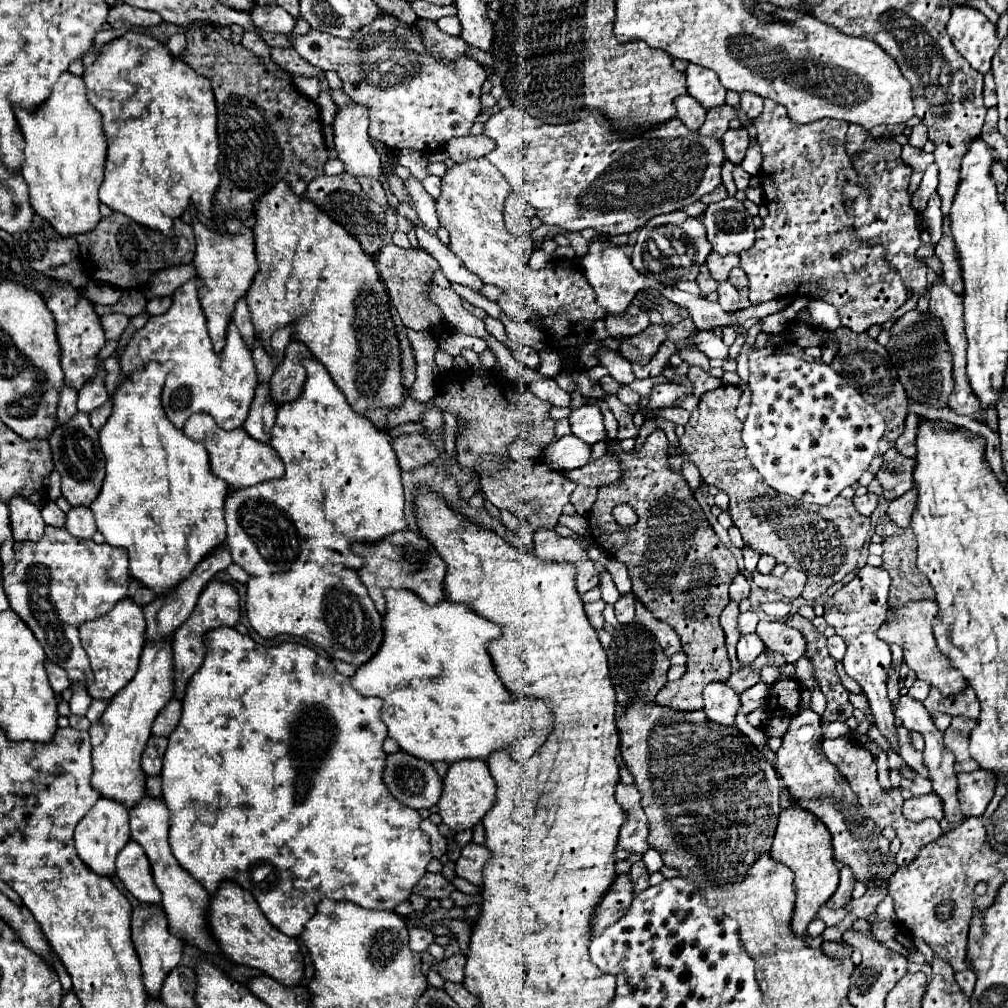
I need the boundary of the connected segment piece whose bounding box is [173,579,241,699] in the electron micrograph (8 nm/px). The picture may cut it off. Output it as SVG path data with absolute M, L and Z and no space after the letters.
M211 579L205 589L201 591L201 597L189 615L189 619L175 631L173 635L173 653L175 653L175 695L177 699L183 697L185 685L191 679L191 675L201 667L205 659L205 643L203 635L217 627L235 627L241 619L241 605L239 605L239 593L231 583L223 583L219 579Z

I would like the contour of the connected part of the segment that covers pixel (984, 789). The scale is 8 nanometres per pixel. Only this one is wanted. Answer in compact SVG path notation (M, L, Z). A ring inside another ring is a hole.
M977 769L973 773L957 773L957 779L959 779L959 799L963 813L967 817L969 815L981 817L995 795L997 779L993 777L991 771L985 769Z

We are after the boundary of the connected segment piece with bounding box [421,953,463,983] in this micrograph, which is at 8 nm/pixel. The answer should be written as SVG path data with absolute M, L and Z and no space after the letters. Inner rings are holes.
M423 953L421 959L425 963L429 963L431 971L439 973L443 979L447 979L447 981L451 979L451 981L457 981L457 983L463 981L463 955L461 953L457 953L449 959L443 959L443 961L435 961L429 953Z

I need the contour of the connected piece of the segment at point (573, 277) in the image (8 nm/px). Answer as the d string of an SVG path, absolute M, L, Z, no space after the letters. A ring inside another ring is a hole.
M473 159L473 161L447 169L447 173L443 177L443 191L441 191L441 197L437 199L437 217L439 217L439 223L451 235L449 249L483 283L493 283L493 285L499 285L501 289L505 289L507 297L501 297L497 303L513 321L523 323L529 319L527 311L537 311L545 319L543 329L547 331L549 341L553 345L567 347L567 349L579 349L583 343L587 343L593 321L605 319L607 313L593 301L593 289L589 289L585 275L581 273L579 267L575 269L571 261L549 261L547 267L541 271L533 271L529 267L529 259L533 253L531 237L513 237L503 225L503 205L509 199L509 195L511 195L511 187L509 187L507 179L487 159Z

